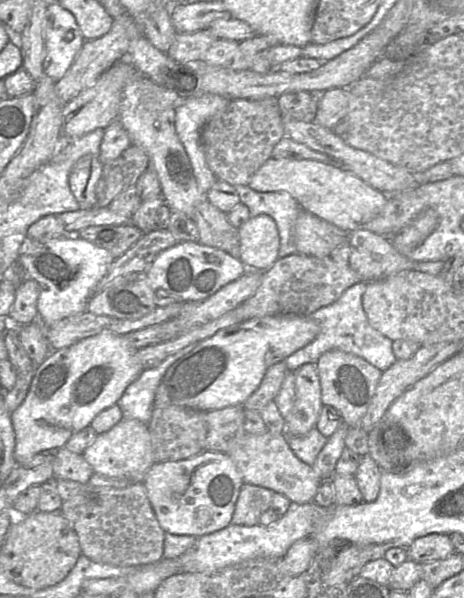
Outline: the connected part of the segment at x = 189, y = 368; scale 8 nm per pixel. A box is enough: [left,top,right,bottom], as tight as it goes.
[154,315,319,412]

